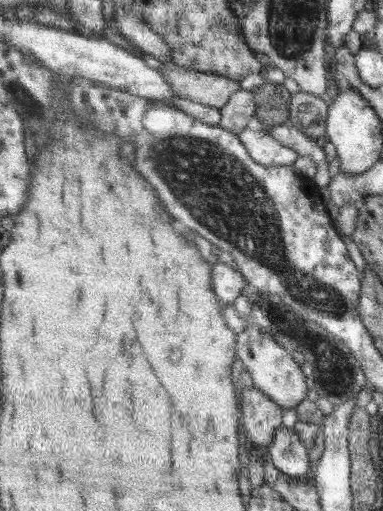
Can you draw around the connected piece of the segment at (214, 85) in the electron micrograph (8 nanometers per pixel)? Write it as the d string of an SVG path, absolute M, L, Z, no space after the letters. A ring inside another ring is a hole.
M168 63L160 65L159 73L173 88L175 95L206 106L221 109L241 83L214 73L202 73Z

